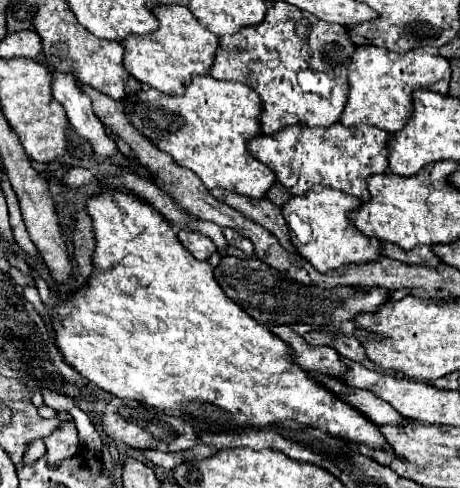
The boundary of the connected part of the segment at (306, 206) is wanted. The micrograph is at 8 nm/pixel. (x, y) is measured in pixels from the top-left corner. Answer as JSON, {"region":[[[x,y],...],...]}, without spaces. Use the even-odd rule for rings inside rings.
{"region":[[[313,188],[305,196],[295,196],[293,200],[289,198],[289,202],[283,204],[282,214],[294,235],[291,236],[291,242],[317,272],[329,272],[335,268],[343,268],[345,264],[363,264],[381,258],[381,242],[377,238],[367,238],[365,234],[361,234],[347,218],[349,210],[355,210],[359,204],[361,202],[355,196],[333,188]],[[299,230],[311,231],[304,240],[303,236],[298,237]]]}

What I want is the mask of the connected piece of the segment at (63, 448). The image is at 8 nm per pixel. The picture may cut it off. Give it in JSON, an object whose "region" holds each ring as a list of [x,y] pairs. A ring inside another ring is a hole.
{"region":[[[63,422],[59,430],[55,430],[51,436],[45,438],[45,460],[57,468],[61,460],[67,460],[69,456],[75,456],[79,452],[79,438],[77,438],[77,428],[75,422]]]}

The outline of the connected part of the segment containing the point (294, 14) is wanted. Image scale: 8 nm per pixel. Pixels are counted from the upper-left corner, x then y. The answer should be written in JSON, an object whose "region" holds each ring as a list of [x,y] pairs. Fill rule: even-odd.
{"region":[[[275,2],[261,24],[245,26],[233,36],[219,36],[219,48],[209,76],[217,80],[241,82],[259,94],[263,104],[263,134],[275,134],[283,126],[295,122],[307,126],[331,126],[339,120],[341,110],[345,108],[347,64],[353,50],[355,44],[343,26],[319,20],[317,16],[297,10],[285,2]],[[303,68],[327,72],[337,82],[333,96],[323,98],[317,94],[305,94],[297,84],[297,72]]]}

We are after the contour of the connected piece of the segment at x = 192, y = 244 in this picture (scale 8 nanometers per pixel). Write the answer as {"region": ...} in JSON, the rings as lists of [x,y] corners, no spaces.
{"region":[[[179,230],[179,240],[181,240],[181,244],[183,244],[197,260],[209,260],[211,254],[217,252],[215,244],[213,244],[207,236],[203,236],[203,234],[199,234],[199,232]]]}

